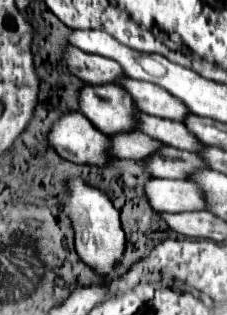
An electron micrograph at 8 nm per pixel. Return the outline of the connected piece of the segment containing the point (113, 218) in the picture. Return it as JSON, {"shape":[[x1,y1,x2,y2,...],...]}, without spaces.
{"shape":[[80,176,68,178,66,186,68,186,66,210,68,210,68,218,72,222,72,230,76,238,76,252,80,260,92,266,98,274,110,274,120,254,124,252,124,230,120,226,120,214,102,190,90,186]]}

